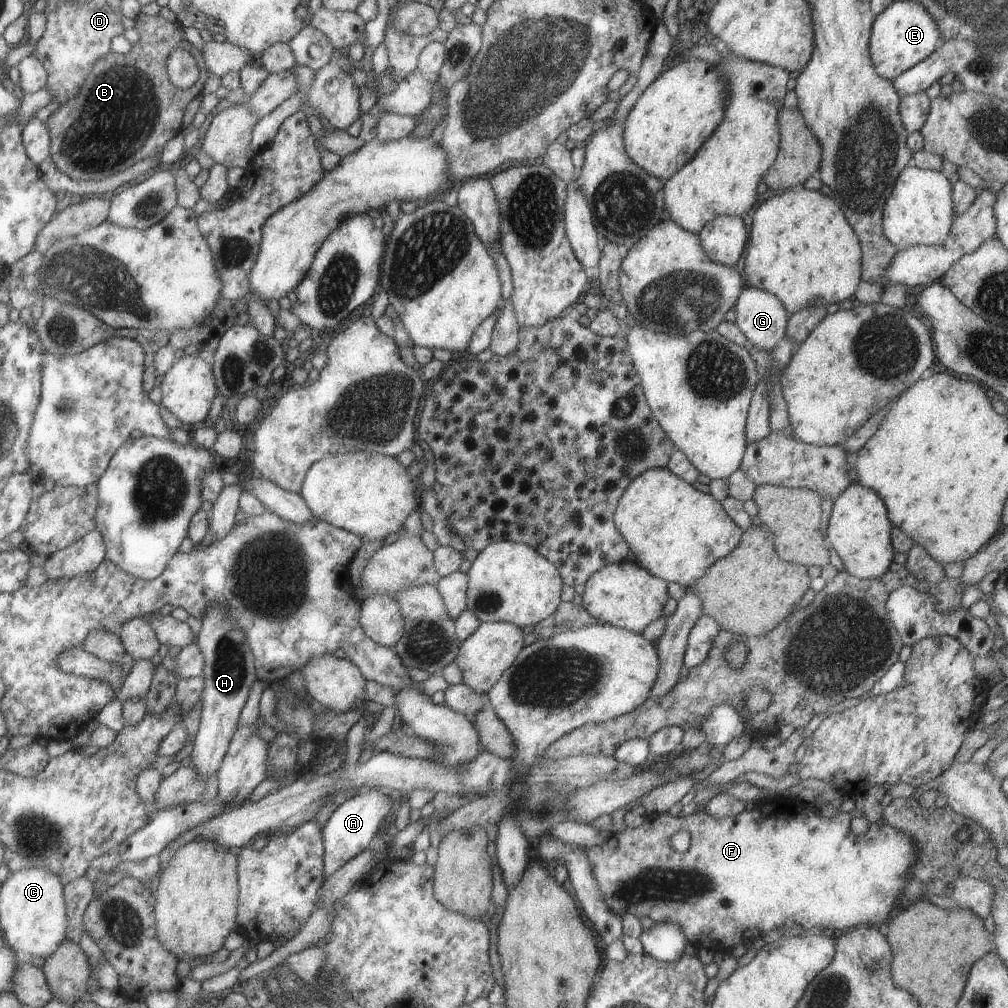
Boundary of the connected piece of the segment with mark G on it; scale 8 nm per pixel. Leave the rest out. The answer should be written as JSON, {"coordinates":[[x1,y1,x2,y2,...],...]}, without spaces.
{"coordinates":[[745,286,735,301,735,326,750,344,771,350,785,335,787,311,770,292]]}

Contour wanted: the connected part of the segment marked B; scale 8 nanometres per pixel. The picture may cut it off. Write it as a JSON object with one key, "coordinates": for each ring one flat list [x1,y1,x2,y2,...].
{"coordinates":[[140,12,134,20,134,30,139,40,131,45,129,52,120,55,109,51,99,58,91,66,77,96,63,106,57,106,45,122,51,160,58,172,63,172,71,181,104,180,139,160,150,157,159,160,165,142,181,132,185,108,212,74,199,58,199,78,195,84,187,90,175,88,166,71,169,52,173,48,183,48,197,54,197,48,193,48,183,36,182,25,177,20,168,21,159,15]]}

